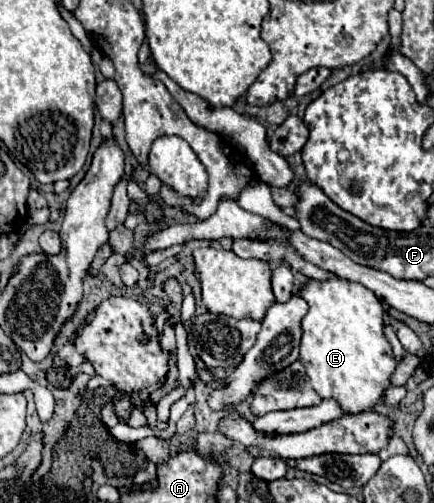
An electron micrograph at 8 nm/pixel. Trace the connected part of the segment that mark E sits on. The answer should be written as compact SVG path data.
M333 278L327 282L311 280L299 292L309 302L309 312L303 318L303 338L301 338L301 362L311 378L313 390L321 398L333 398L345 414L359 414L381 402L383 392L391 386L391 374L397 368L393 350L383 332L383 306L379 298L361 284Z

